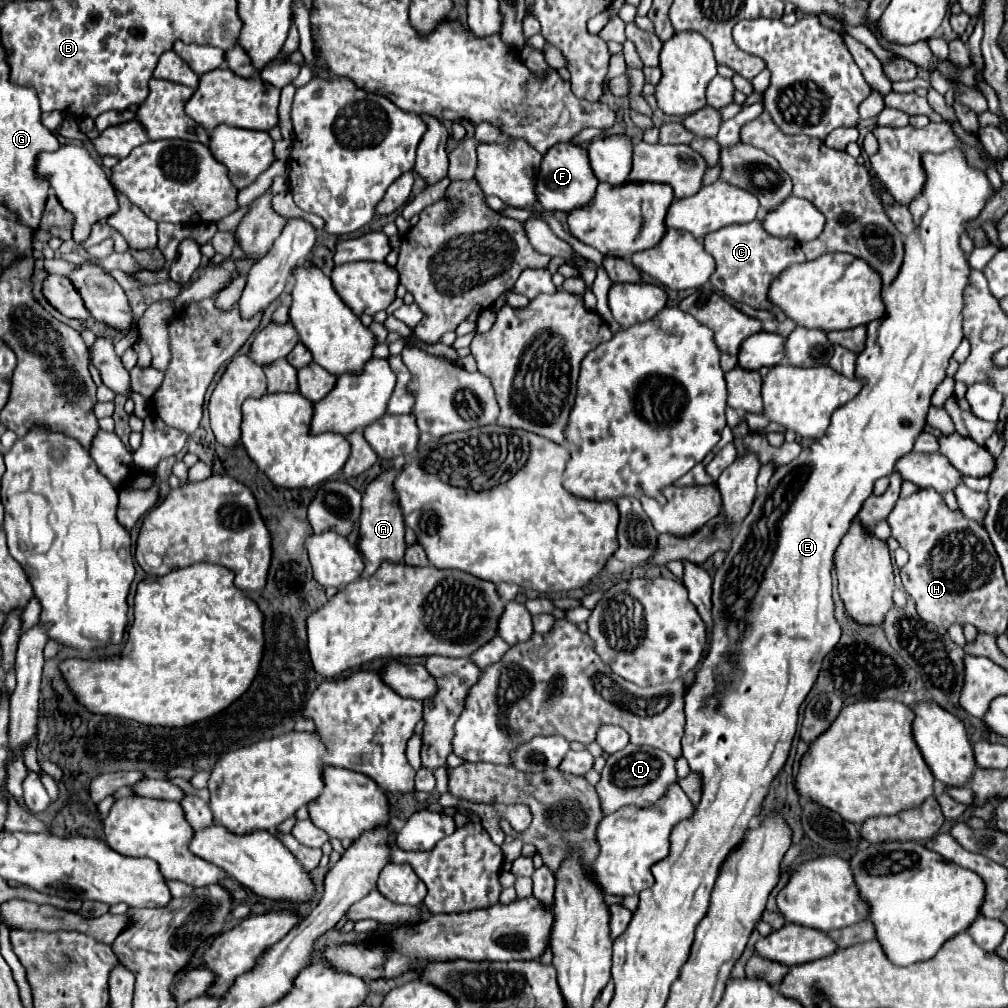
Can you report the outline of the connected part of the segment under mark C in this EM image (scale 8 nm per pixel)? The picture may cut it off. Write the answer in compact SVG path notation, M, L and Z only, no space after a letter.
M748 222L748 224L732 224L726 228L720 228L716 234L708 234L704 238L704 248L708 254L716 260L716 272L710 276L710 284L718 288L724 296L732 298L734 302L748 304L756 310L770 308L768 302L768 288L770 282L790 264L804 262L804 252L800 250L800 244L790 238L774 238L766 234L760 228L760 222Z

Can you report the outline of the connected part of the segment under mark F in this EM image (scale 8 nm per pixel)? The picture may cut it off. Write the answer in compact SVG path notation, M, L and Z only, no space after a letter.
M554 144L544 154L544 160L540 166L540 174L536 180L536 200L548 212L554 212L554 210L572 212L588 204L588 200L596 192L596 186L598 186L598 180L588 164L586 148L576 144Z

